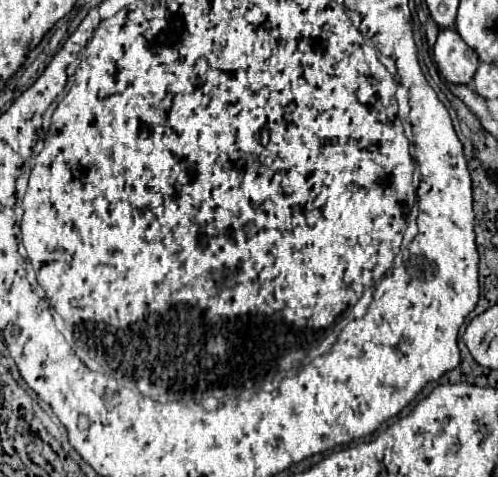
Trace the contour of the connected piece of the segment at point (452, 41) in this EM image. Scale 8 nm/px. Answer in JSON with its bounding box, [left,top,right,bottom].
[434,29,480,85]

